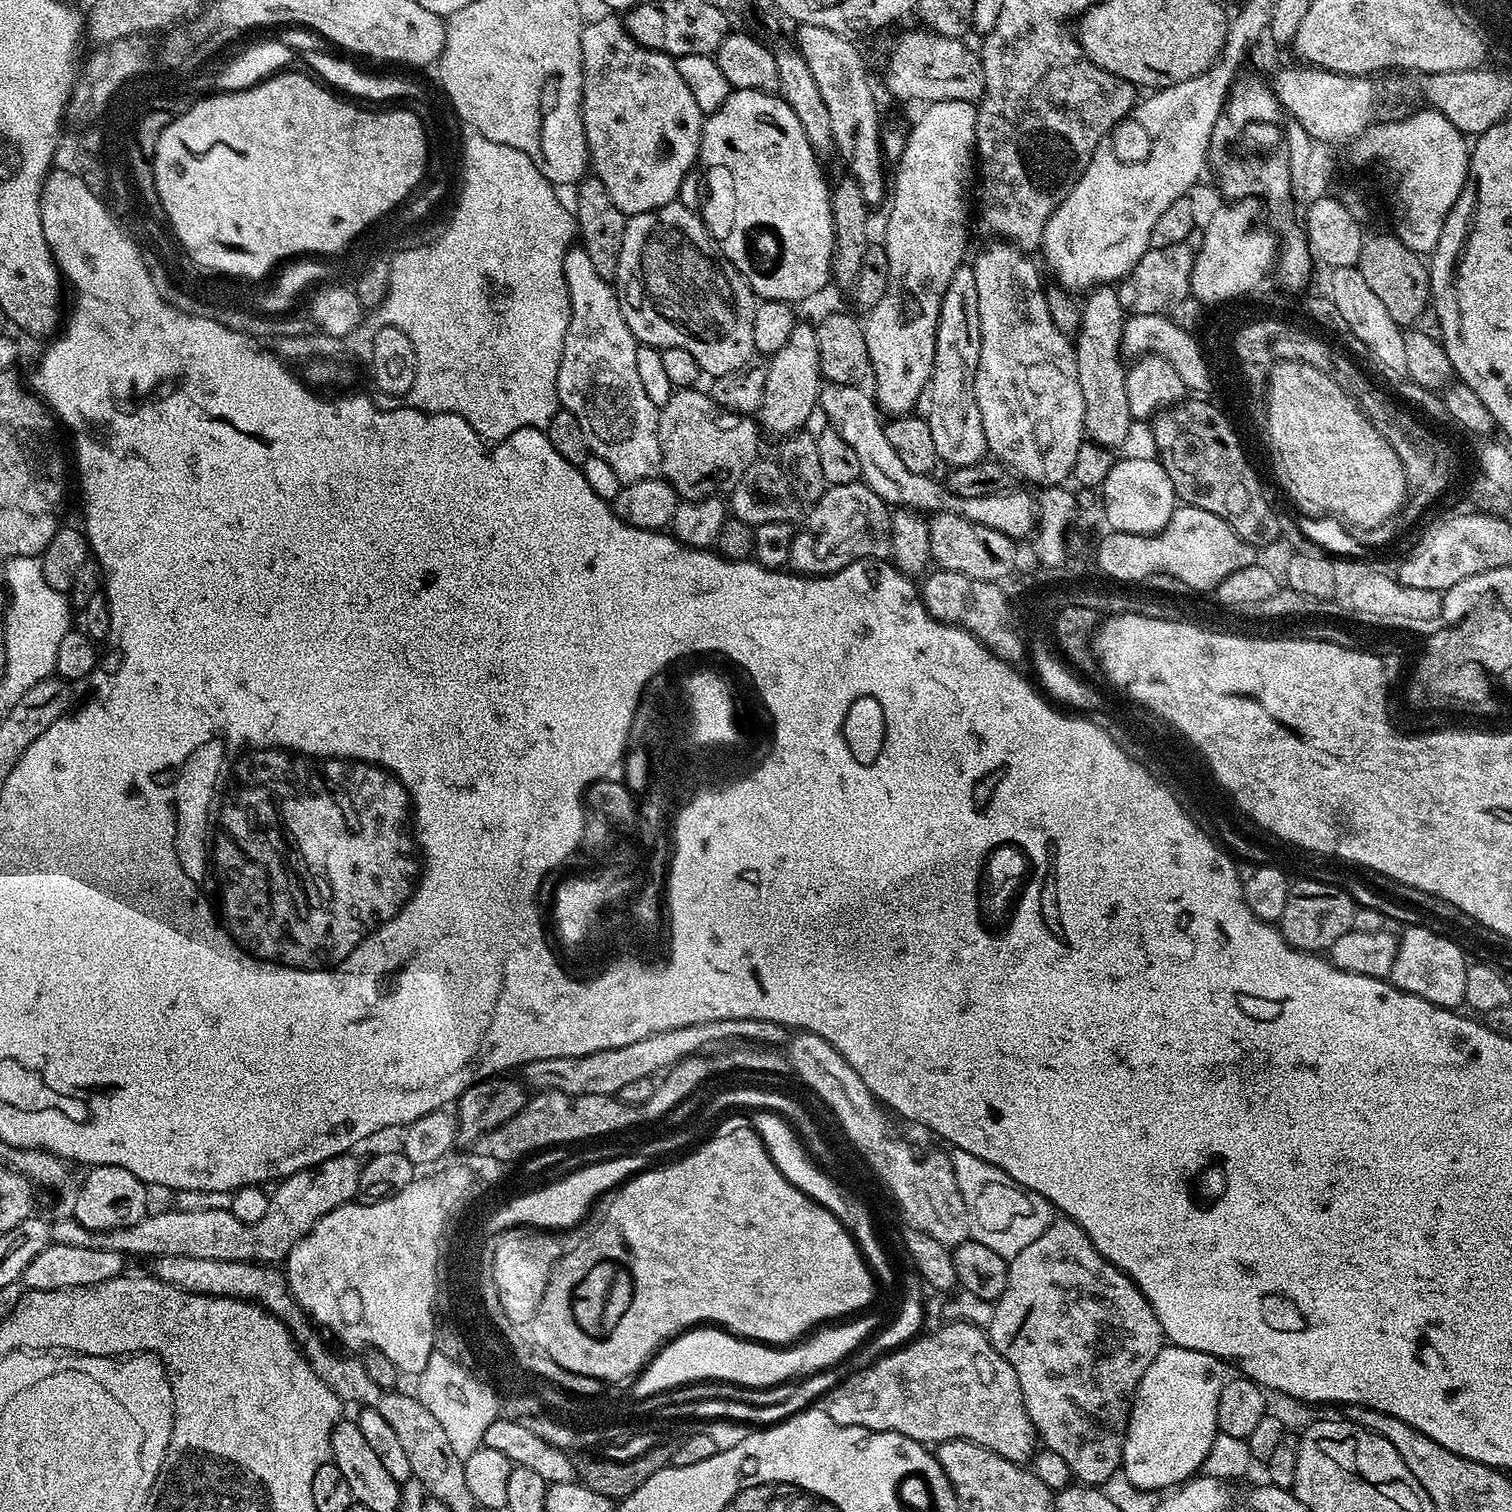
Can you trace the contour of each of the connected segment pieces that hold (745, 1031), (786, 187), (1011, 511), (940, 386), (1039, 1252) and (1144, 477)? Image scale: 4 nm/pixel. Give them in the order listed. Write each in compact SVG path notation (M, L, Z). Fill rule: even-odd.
M719 1020L705 1024L691 1024L647 1036L638 1042L630 1042L630 1046L622 1046L614 1050L574 1058L532 1060L523 1065L522 1080L529 1089L536 1092L555 1090L571 1096L582 1094L616 1096L622 1090L622 1086L626 1086L626 1082L635 1082L636 1079L647 1076L655 1077L671 1068L679 1060L701 1053L704 1050L704 1044L712 1044L715 1040L736 1040L732 1042L756 1042L752 1040L758 1040L762 1043L759 1045L776 1046L772 1044L778 1043L784 1035L786 1036L786 1032L781 1025L765 1020Z
M735 89L722 102L717 112L705 119L700 135L699 163L704 168L711 164L728 164L736 172L736 196L740 196L740 212L736 212L736 232L732 240L744 244L744 228L748 224L772 224L780 236L784 236L784 257L775 261L773 268L760 268L761 261L744 260L744 252L736 248L729 262L746 278L760 300L787 300L797 302L823 290L832 280L832 252L836 249L834 238L834 218L832 217L832 193L830 180L824 177L820 169L821 157L814 154L806 133L802 131L802 122L794 115L794 110L778 94L755 92L754 90Z
M829 384L821 387L818 401L821 413L824 412L829 424L840 437L854 449L858 457L861 481L880 496L889 507L911 508L930 516L938 513L954 513L964 516L968 521L988 526L1015 540L1022 540L1035 531L1037 525L1037 509L1033 498L1026 493L1011 489L981 498L958 498L943 481L936 481L933 475L920 475L907 470L902 465L894 446L886 439L884 420L875 399L862 390L863 387L852 384Z
M961 266L950 280L939 308L935 338L935 370L928 390L931 398L926 419L933 435L937 457L949 467L974 465L985 459L988 443L981 411L975 397L974 378L981 358L981 323L978 319L978 290L970 266Z
M1067 1218L1053 1219L1040 1237L1008 1260L1006 1290L1002 1290L995 1307L993 1321L986 1329L988 1339L994 1350L1014 1366L1026 1414L1030 1414L1043 1447L1062 1457L1079 1483L1103 1486L1121 1471L1128 1414L1138 1382L1166 1343L1158 1314L1136 1283L1094 1250L1086 1230Z
M1149 456L1117 459L1110 474L1106 474L1106 482L1102 485L1102 512L1104 508L1104 516L1109 524L1107 527L1113 532L1153 536L1155 532L1164 529L1166 522L1170 522L1174 510L1178 507L1170 474L1166 474L1159 459Z

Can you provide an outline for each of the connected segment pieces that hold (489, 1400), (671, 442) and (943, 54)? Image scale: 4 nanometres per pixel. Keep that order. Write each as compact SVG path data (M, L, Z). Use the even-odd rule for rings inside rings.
M433 1351L430 1362L418 1374L420 1380L414 1389L415 1395L434 1414L434 1419L442 1425L454 1454L462 1458L474 1454L484 1442L486 1426L501 1415L501 1403L489 1384L482 1384L471 1372L467 1372L458 1362L446 1358L440 1351Z
M693 386L673 391L671 398L666 402L666 406L662 406L658 410L660 413L658 418L658 446L660 447L659 475L667 480L670 486L674 486L676 493L685 500L701 500L707 496L727 493L732 485L736 483L736 479L758 459L759 452L756 451L760 448L760 436L762 437L761 429L751 415L742 412L732 412L729 408L721 406L717 400L712 399L707 391L699 392L698 389L699 387Z
M927 30L904 32L888 56L884 84L900 100L924 100L925 105L948 99L979 101L984 94L984 71L979 51L967 48L963 39L938 36Z

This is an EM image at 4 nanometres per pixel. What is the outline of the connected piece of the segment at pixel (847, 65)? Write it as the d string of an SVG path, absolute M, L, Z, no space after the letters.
M801 24L795 29L795 47L800 49L804 60L810 66L810 74L814 74L814 82L818 82L818 91L821 92L823 100L826 101L826 111L830 114L830 126L834 129L834 142L838 156L848 163L847 171L858 182L858 188L862 190L862 198L870 206L880 204L890 192L889 177L884 177L886 161L884 151L880 145L880 108L876 105L876 96L872 93L872 80L868 77L868 68L864 65L864 56L856 49L855 39L839 36L830 30L822 30L822 26L810 26Z

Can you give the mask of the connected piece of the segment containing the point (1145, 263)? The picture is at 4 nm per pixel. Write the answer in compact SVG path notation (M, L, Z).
M1197 230L1186 238L1182 238L1182 242L1174 242L1174 246L1149 247L1148 252L1142 254L1134 270L1130 270L1130 274L1118 284L1120 301L1128 316L1138 314L1163 316L1171 313L1173 311L1171 308L1178 307L1184 299L1186 301L1189 299L1192 291L1190 278L1203 237L1203 231Z

